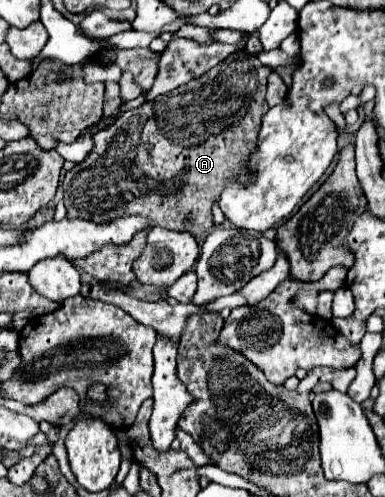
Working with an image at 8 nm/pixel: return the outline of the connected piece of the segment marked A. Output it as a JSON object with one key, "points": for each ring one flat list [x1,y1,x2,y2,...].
{"points":[[238,51,236,57,230,55,230,59,224,59,206,75,122,113,112,125,94,135,90,155,64,175,66,217,110,223,120,217,142,215,150,225,190,231,196,239,206,235,214,227,212,207,224,187,248,179,244,161,258,149,262,117,270,109,266,105,266,79,270,73,272,69,262,65,254,55]]}

